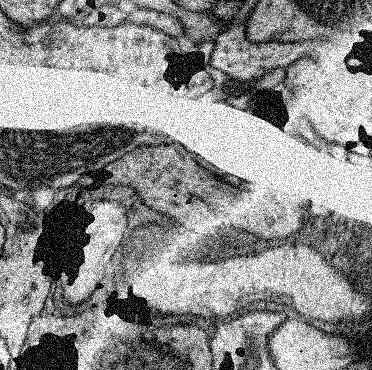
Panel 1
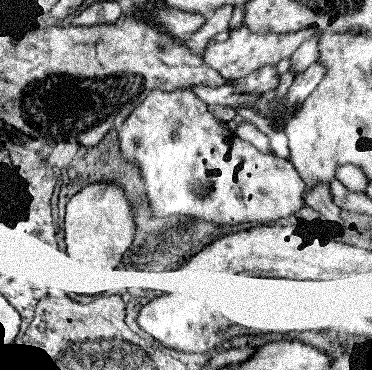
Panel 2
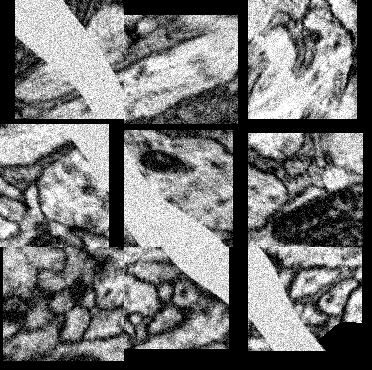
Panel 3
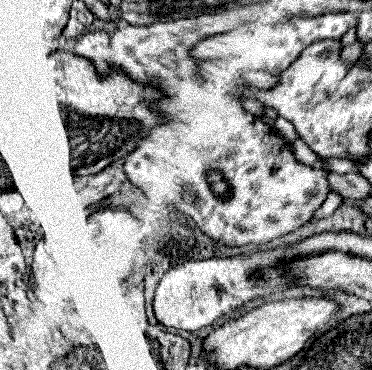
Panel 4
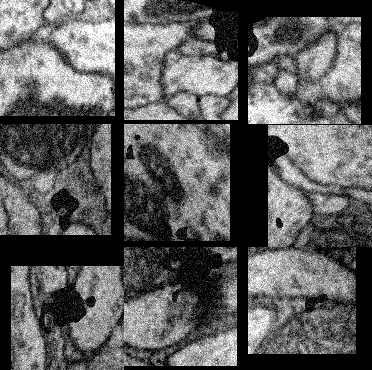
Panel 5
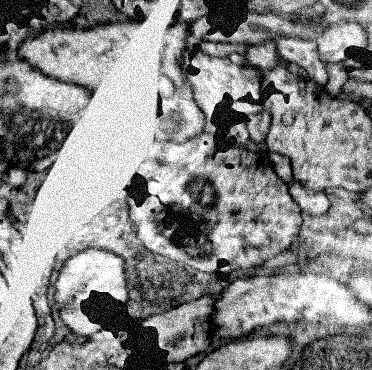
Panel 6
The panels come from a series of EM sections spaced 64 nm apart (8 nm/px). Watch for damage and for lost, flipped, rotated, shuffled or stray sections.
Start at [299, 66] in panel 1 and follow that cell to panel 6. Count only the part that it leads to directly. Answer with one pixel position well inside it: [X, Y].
[340, 41]

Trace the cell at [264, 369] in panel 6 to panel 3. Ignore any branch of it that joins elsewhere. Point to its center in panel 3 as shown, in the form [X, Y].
[110, 33]

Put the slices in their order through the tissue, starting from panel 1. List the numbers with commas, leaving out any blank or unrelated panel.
1, 2, 3, 4, 5, 6

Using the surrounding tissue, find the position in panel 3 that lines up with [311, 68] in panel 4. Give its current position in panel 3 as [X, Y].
[113, 290]

